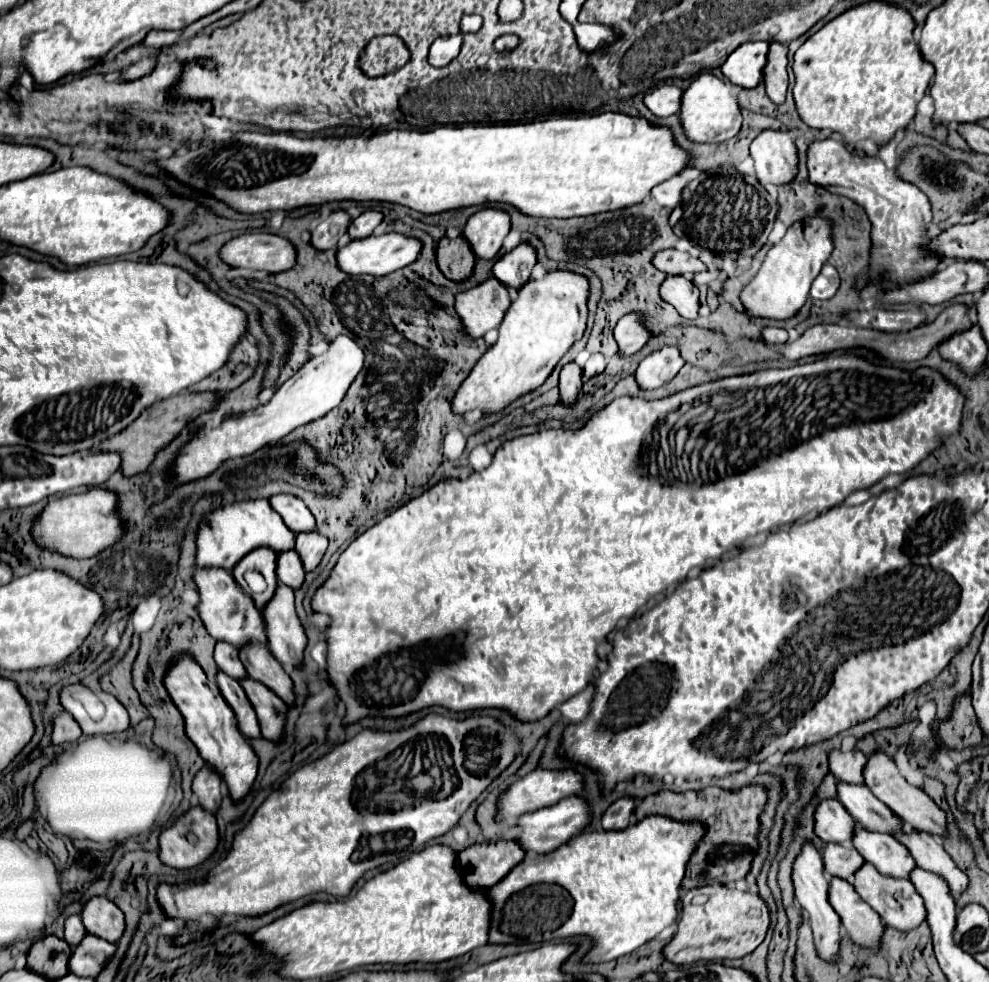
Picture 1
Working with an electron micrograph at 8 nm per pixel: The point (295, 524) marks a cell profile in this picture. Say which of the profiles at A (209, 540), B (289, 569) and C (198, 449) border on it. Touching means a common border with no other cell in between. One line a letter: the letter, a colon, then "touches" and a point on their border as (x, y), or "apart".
A: touches (281, 517)
B: apart
C: apart

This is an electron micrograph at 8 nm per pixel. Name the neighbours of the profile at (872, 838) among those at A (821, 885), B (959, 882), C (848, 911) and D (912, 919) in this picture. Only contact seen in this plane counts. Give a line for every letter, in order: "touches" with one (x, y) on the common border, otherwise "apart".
A: apart
B: touches (907, 850)
C: apart
D: touches (886, 875)

